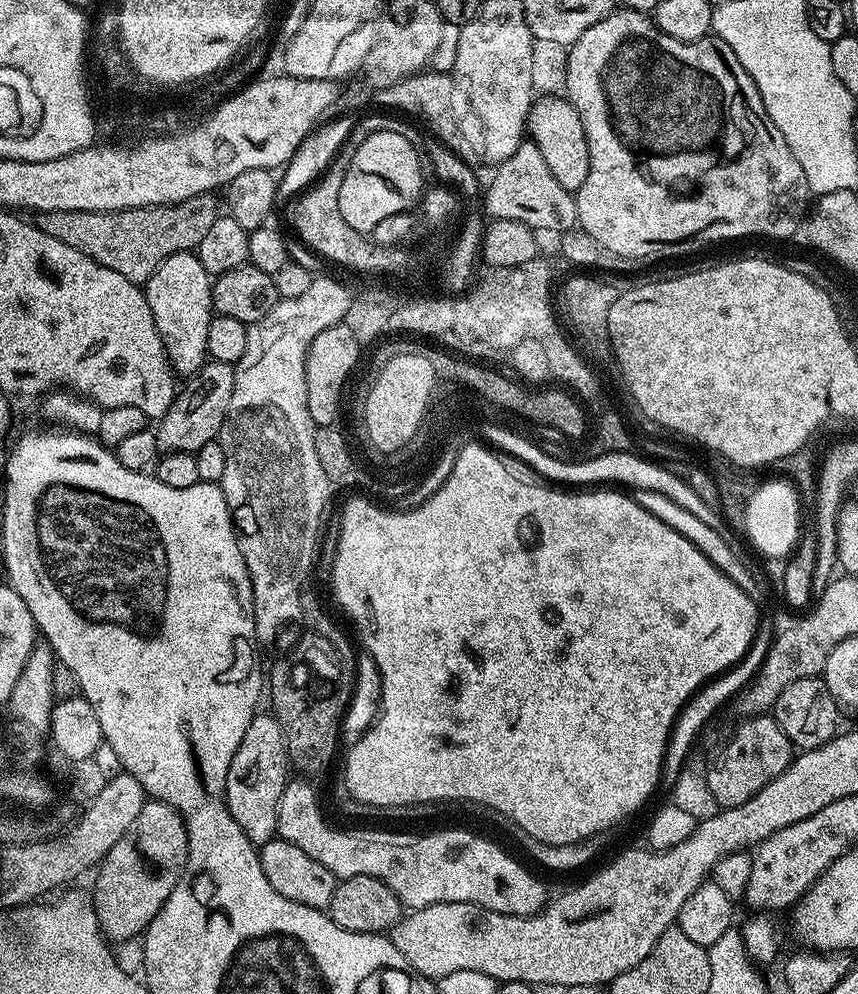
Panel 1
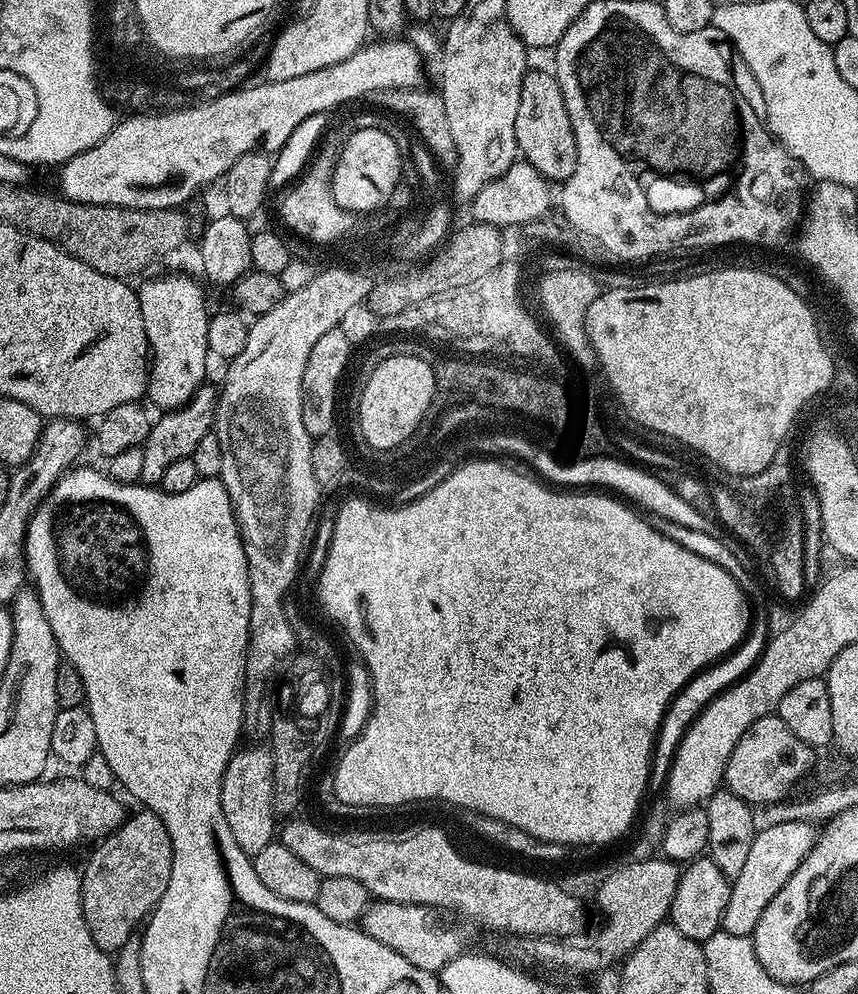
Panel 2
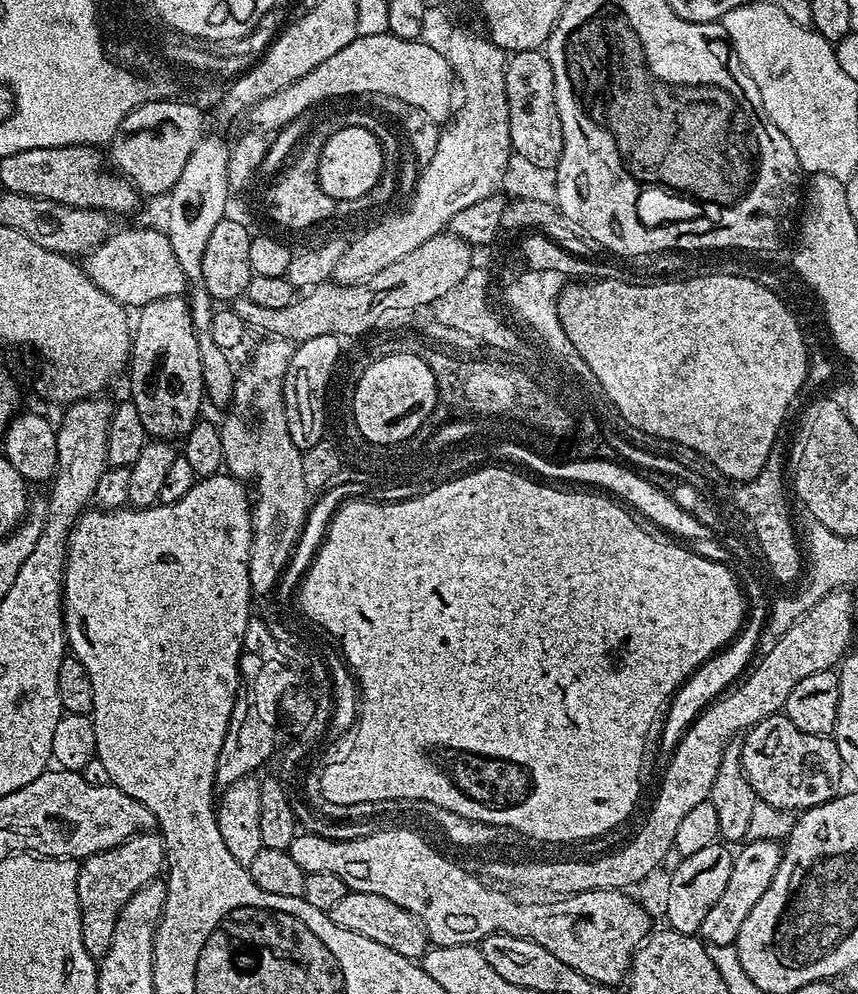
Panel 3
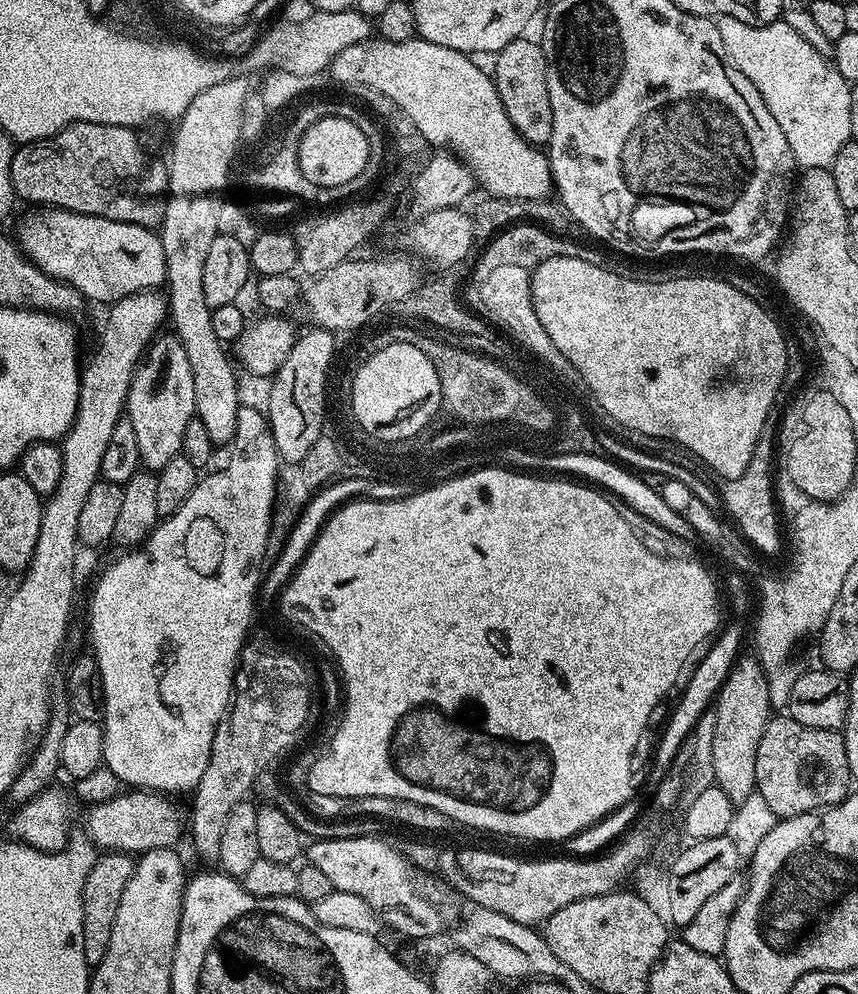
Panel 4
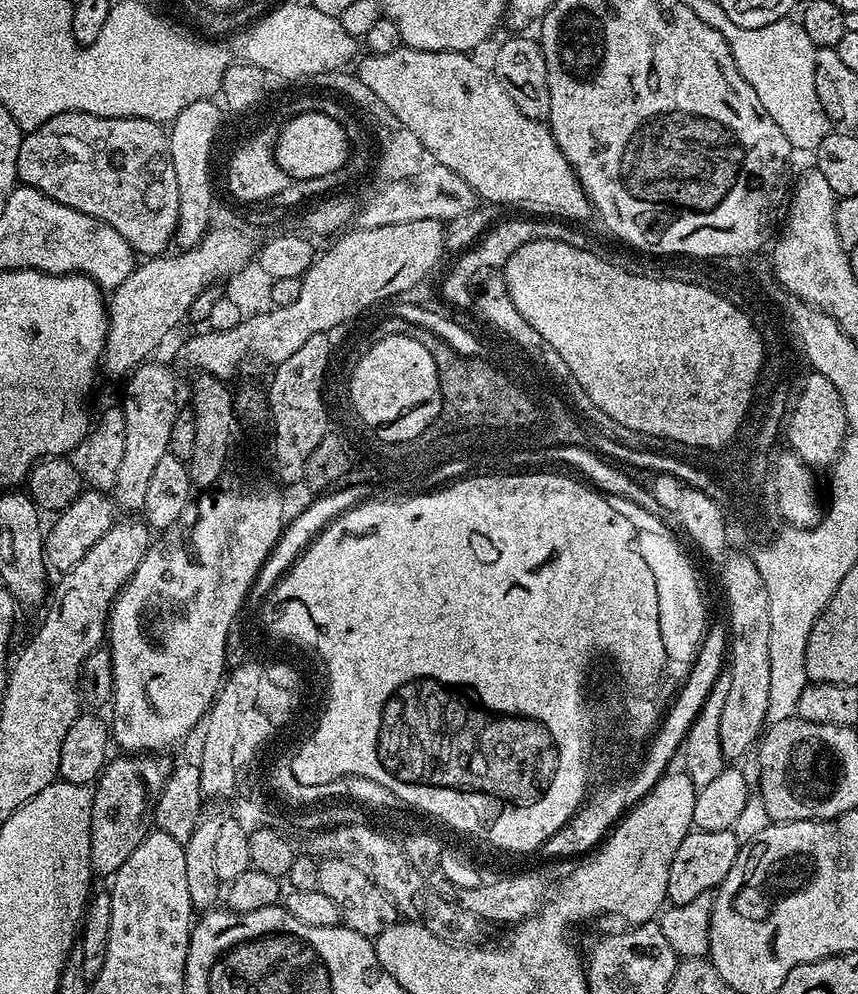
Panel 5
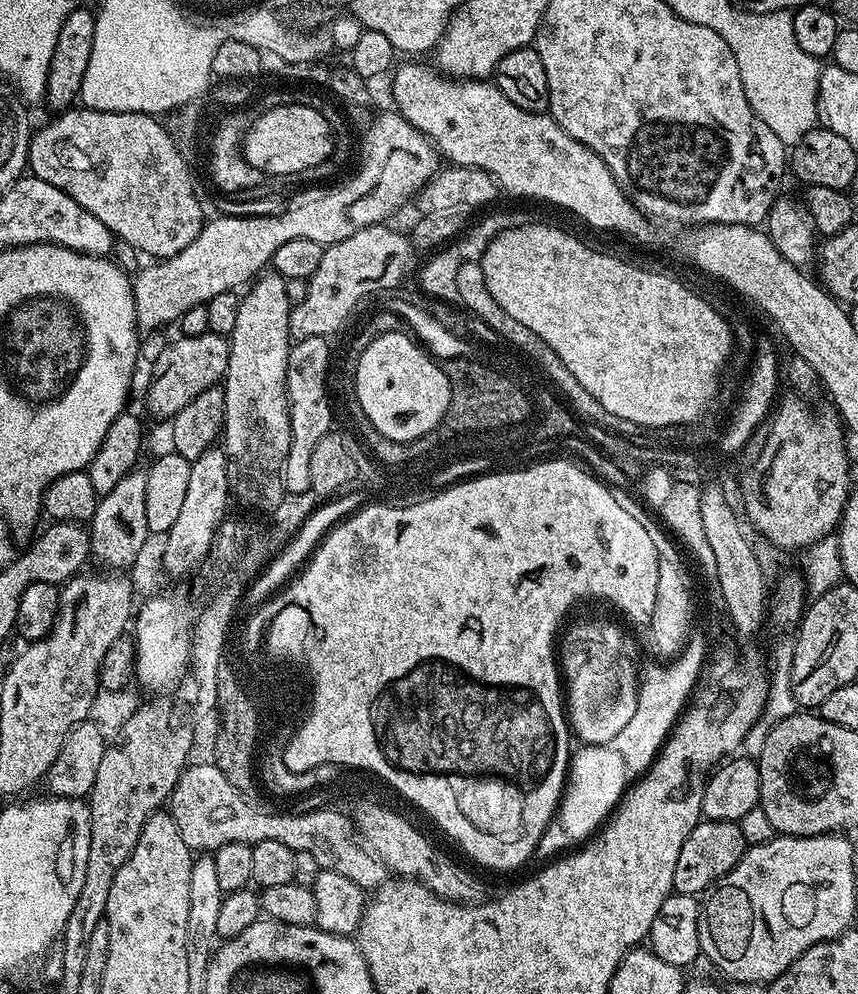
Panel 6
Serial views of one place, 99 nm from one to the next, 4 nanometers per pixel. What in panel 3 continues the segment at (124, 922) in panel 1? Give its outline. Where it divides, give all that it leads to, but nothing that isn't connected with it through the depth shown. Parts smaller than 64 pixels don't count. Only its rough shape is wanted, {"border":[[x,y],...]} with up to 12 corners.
{"border":[[139,832],[82,861],[82,946],[110,950],[122,906],[165,868],[164,838]]}

